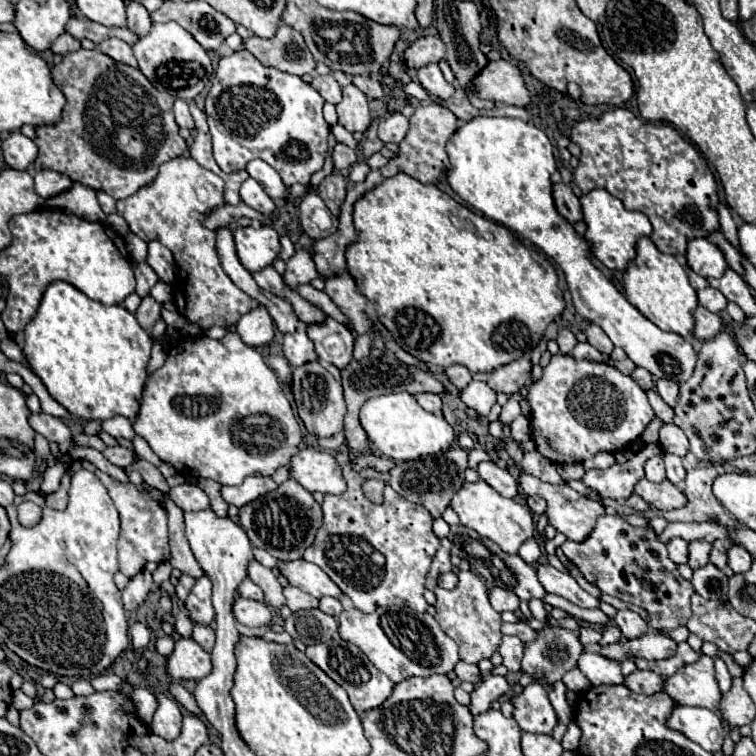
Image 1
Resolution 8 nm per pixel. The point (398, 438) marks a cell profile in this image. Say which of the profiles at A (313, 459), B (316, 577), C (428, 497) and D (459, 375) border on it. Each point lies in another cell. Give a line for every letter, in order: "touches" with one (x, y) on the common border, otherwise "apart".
A: apart
B: apart
C: touches (426, 455)
D: apart

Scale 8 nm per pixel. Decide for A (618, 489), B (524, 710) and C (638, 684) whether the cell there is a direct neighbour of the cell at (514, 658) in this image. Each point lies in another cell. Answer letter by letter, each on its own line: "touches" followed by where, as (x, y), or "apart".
A: apart
B: apart
C: apart

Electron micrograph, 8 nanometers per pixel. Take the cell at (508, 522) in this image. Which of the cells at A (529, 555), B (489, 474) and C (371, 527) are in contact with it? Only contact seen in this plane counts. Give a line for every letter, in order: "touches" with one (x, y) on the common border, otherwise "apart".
A: touches (523, 543)
B: touches (495, 489)
C: apart

